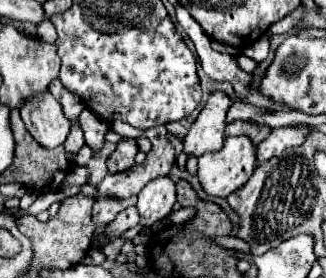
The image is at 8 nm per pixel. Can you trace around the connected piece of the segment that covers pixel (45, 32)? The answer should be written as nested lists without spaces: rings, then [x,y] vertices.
[[[48,19],[44,21],[44,25],[38,27],[38,35],[40,35],[40,39],[44,39],[46,43],[54,43],[54,41],[56,41],[56,29],[54,29],[54,25],[52,25]]]

